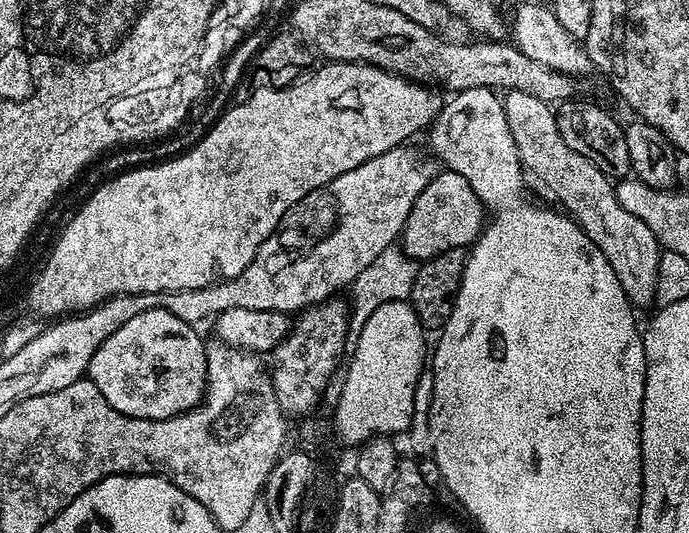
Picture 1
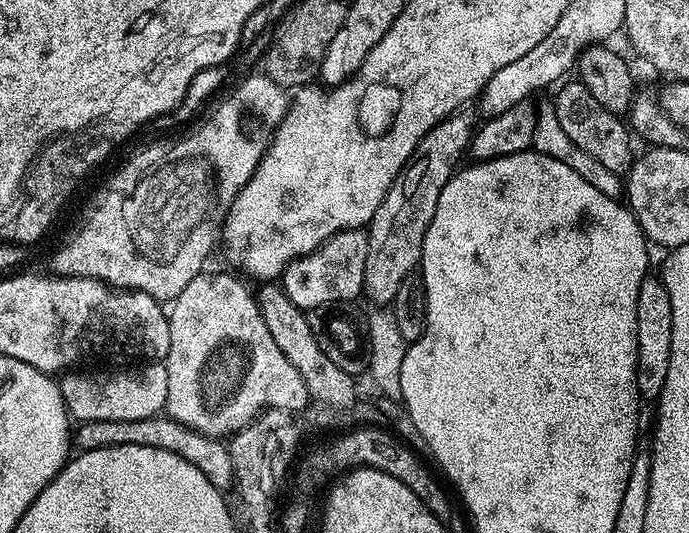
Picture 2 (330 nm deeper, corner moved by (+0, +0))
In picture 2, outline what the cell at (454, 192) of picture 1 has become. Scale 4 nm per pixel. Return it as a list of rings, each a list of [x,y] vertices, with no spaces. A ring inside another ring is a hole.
[[[351,228],[334,234],[314,252],[290,262],[284,267],[282,287],[294,306],[305,310],[323,308],[326,304],[337,306],[355,301],[364,291],[364,267],[368,234],[364,228]]]

